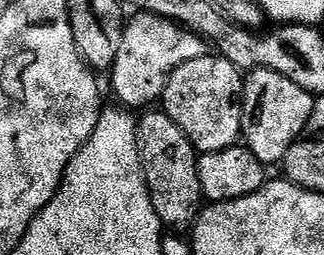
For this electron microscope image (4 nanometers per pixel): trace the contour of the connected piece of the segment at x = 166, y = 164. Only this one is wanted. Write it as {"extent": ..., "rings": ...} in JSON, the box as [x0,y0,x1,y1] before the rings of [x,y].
{"extent":[137,108,203,232],"rings":[[[153,108],[140,115],[137,124],[137,142],[141,145],[141,167],[145,170],[151,204],[155,204],[155,212],[159,216],[162,227],[169,232],[192,231],[193,225],[197,223],[197,217],[201,215],[203,209],[203,195],[197,167],[199,151],[191,144],[191,140],[183,132],[183,128],[179,128],[179,124],[175,124],[175,120],[171,120],[171,116],[167,116],[164,109],[161,108]]]}

